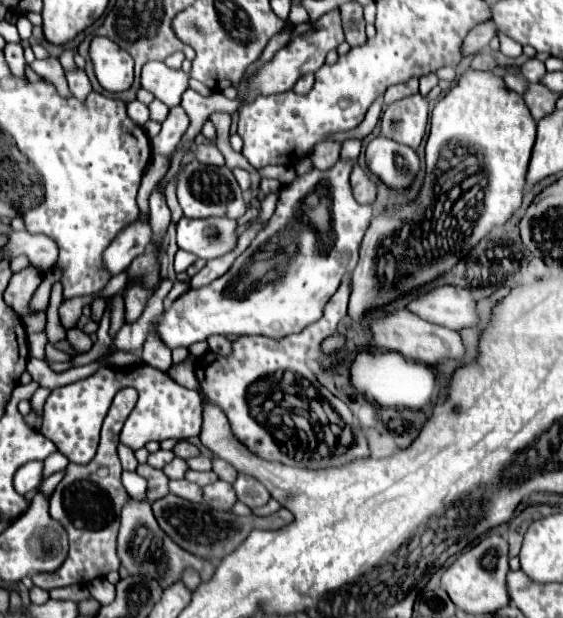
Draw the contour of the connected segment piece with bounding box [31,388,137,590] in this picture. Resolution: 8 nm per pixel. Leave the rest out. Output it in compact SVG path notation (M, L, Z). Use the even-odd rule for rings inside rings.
M123 388L115 394L113 404L101 428L101 442L95 458L85 466L69 464L65 478L57 484L49 500L49 514L67 530L69 556L57 572L31 576L35 586L43 590L53 590L71 584L89 584L93 578L107 576L111 570L119 570L121 562L115 550L115 542L119 532L119 514L121 508L127 504L129 494L121 484L121 464L117 458L117 446L119 446L119 432L131 410L135 408L135 404L137 404L135 388Z

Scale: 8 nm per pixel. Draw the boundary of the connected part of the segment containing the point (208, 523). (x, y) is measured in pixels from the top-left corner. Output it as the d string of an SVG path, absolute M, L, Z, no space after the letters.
M167 494L165 498L157 500L151 504L153 506L153 514L161 526L161 530L183 550L195 554L197 558L213 558L213 560L221 560L225 554L229 554L231 550L235 550L253 528L281 528L287 522L293 520L293 516L289 512L277 512L273 516L267 518L259 518L259 516L233 516L229 512L221 512L215 508L209 508L205 504L193 504L187 502L183 498L177 498L173 494Z

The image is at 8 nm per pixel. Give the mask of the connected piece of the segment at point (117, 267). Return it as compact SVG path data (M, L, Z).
M133 222L131 226L127 226L117 238L115 242L111 242L111 246L105 250L103 260L109 268L111 274L119 274L121 270L129 268L129 264L147 252L149 248L149 240L151 240L151 228L149 222Z

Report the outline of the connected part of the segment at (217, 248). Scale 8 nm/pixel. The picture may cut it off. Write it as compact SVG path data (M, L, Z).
M181 218L177 224L177 244L197 258L213 260L229 254L237 246L237 220L231 218Z

